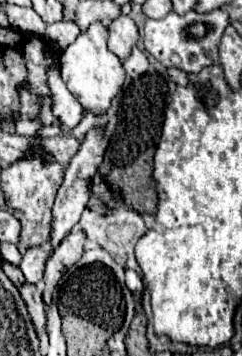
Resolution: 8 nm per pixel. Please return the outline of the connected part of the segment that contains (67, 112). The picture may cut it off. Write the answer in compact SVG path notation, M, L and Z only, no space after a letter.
M54 67L54 69L48 71L48 85L50 85L52 99L54 99L52 111L54 111L54 115L60 119L60 125L40 127L34 137L54 137L54 135L58 135L60 131L72 129L72 127L78 125L80 119L82 119L82 107L80 107L80 103L74 99L74 95L70 95L66 83L62 83L60 69Z

